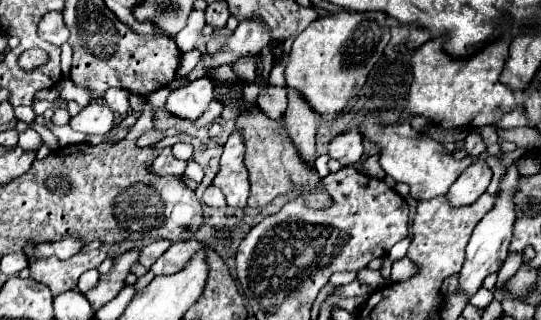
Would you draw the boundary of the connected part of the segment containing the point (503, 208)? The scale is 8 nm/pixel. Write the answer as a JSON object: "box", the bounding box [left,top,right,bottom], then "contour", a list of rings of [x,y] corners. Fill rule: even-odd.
{"box":[457,162,519,300],"contour":[[[515,162],[509,166],[503,182],[501,182],[501,194],[497,196],[497,202],[495,202],[495,208],[475,226],[473,230],[473,236],[467,244],[467,256],[465,256],[465,264],[459,272],[459,286],[457,286],[457,292],[463,292],[467,296],[467,300],[481,288],[485,276],[497,272],[501,266],[499,262],[507,256],[507,246],[509,246],[509,240],[511,240],[511,226],[513,226],[513,216],[515,216],[515,206],[511,206],[511,198],[515,194],[515,186],[519,184],[519,172],[517,172],[517,166]]]}

